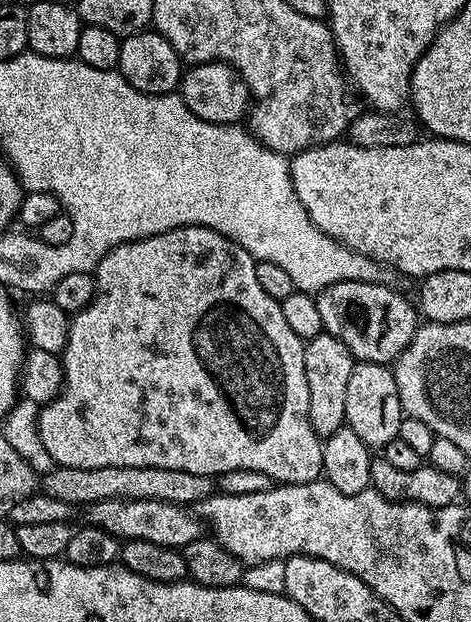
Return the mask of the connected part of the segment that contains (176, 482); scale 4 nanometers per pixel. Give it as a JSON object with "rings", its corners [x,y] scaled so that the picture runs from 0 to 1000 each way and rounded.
{"rings":[[[119,749],[89,768],[91,793],[140,804],[140,810],[185,817],[208,804],[352,804],[361,810],[414,815],[454,791],[454,775],[439,762],[378,759],[378,752],[285,752],[282,749],[227,749],[225,752],[149,752]]]}

